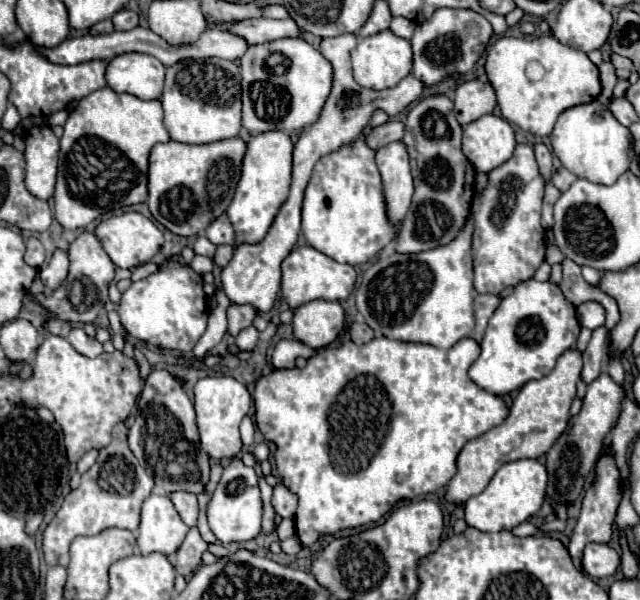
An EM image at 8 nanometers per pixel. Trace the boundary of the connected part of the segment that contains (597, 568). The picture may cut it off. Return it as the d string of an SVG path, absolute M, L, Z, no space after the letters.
M588 544L582 558L584 572L592 578L612 576L620 566L620 554L608 544Z

